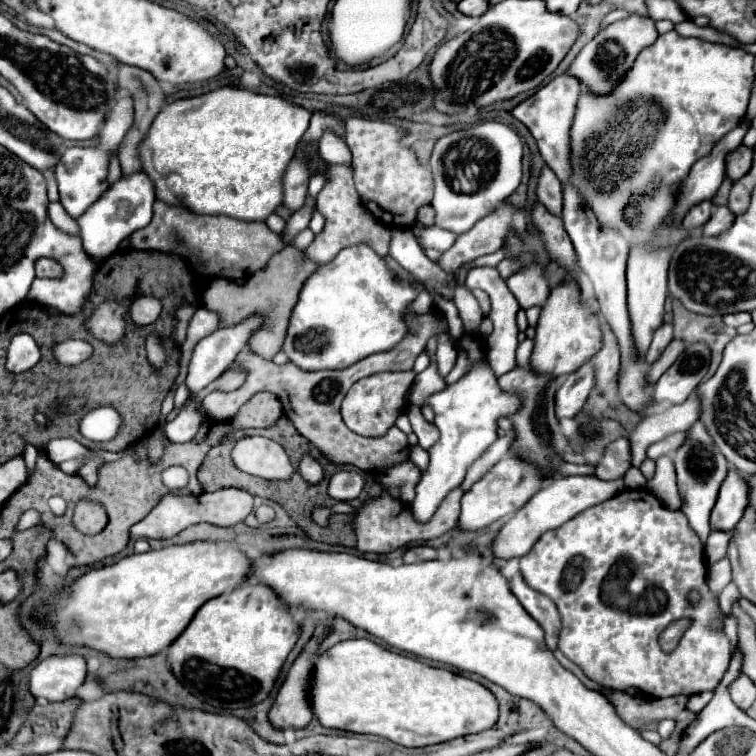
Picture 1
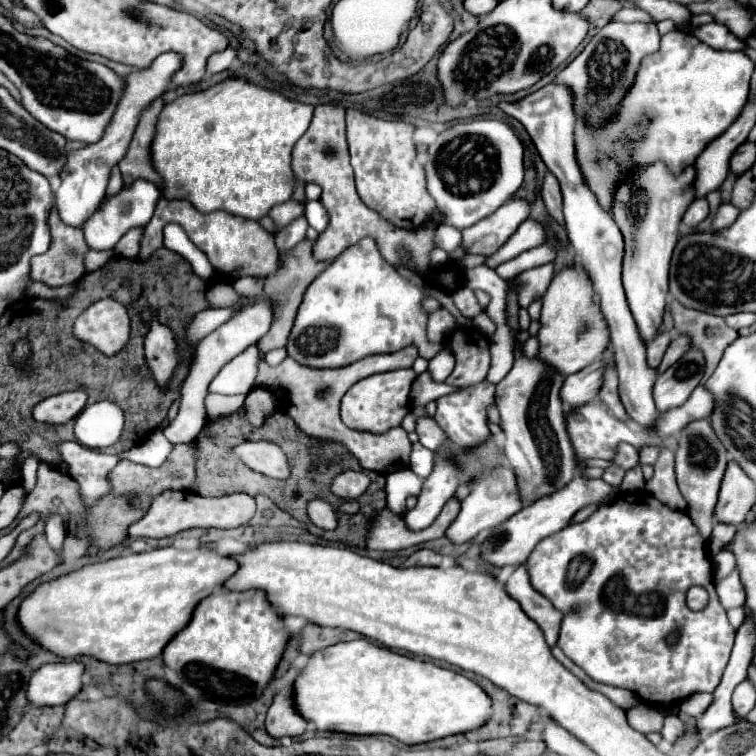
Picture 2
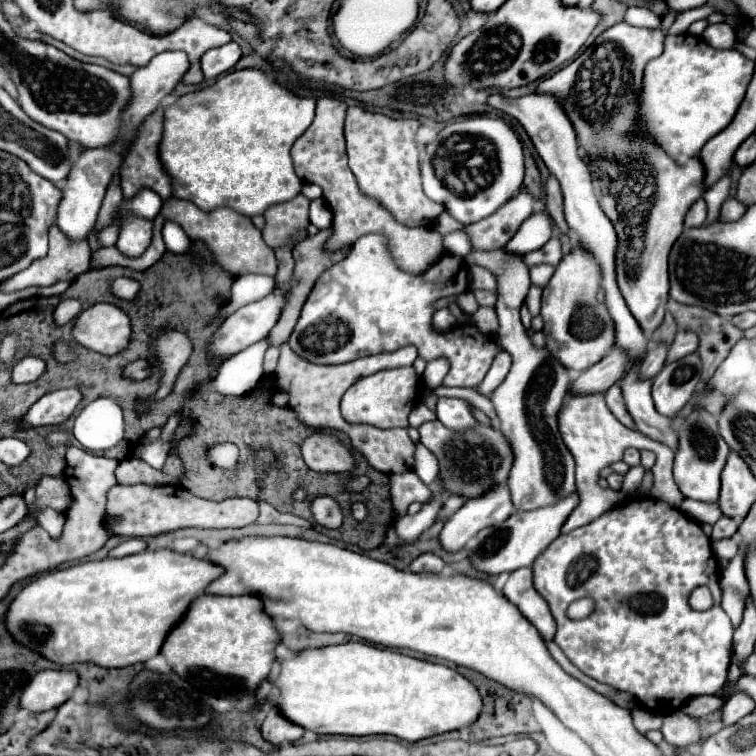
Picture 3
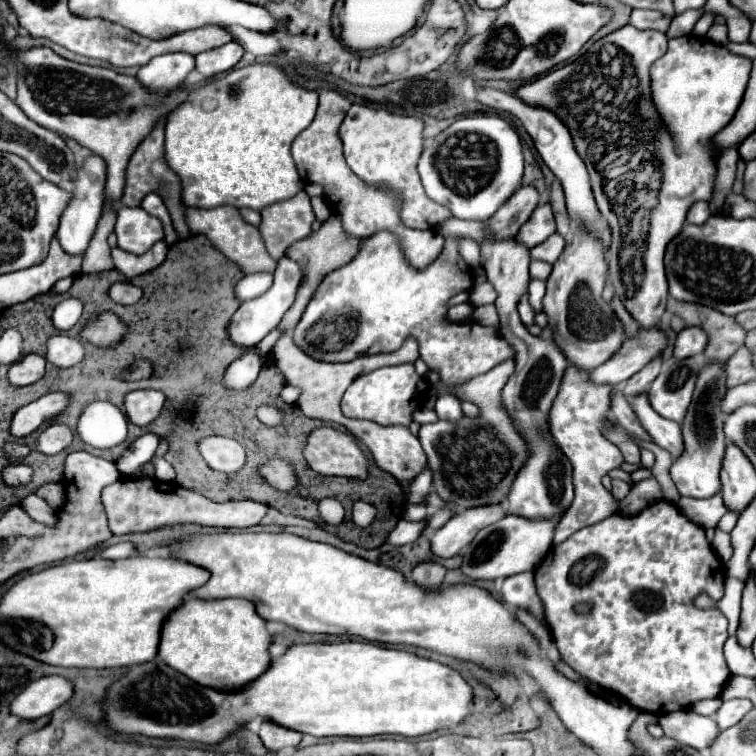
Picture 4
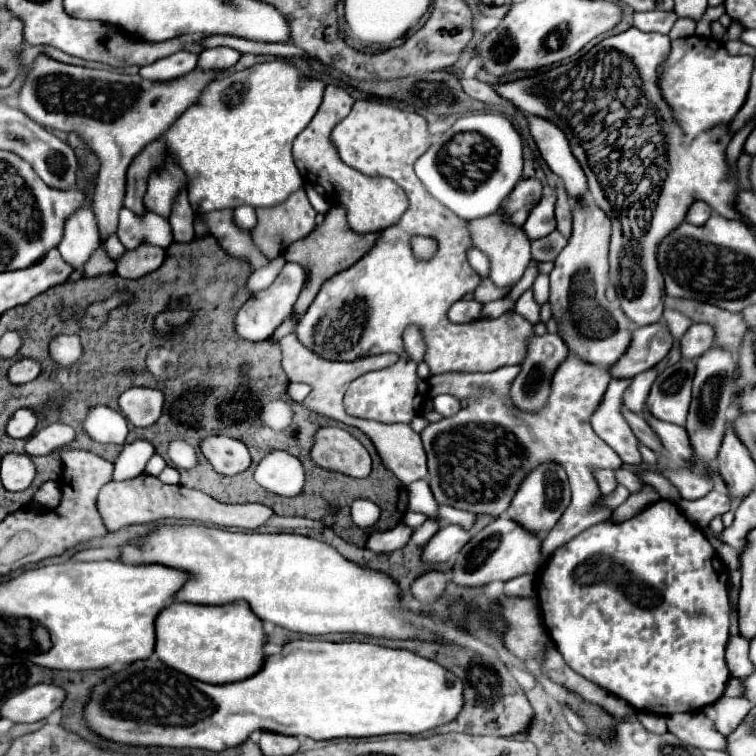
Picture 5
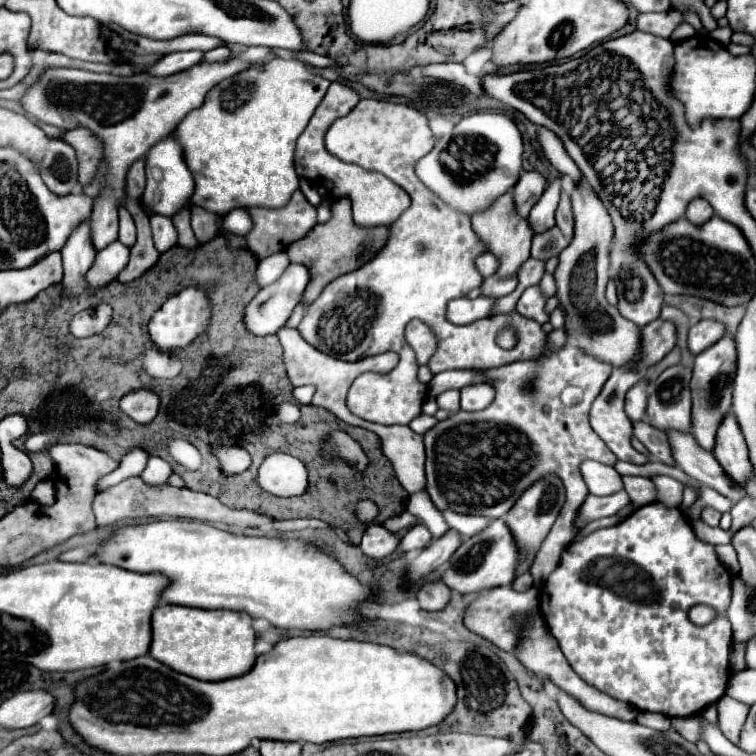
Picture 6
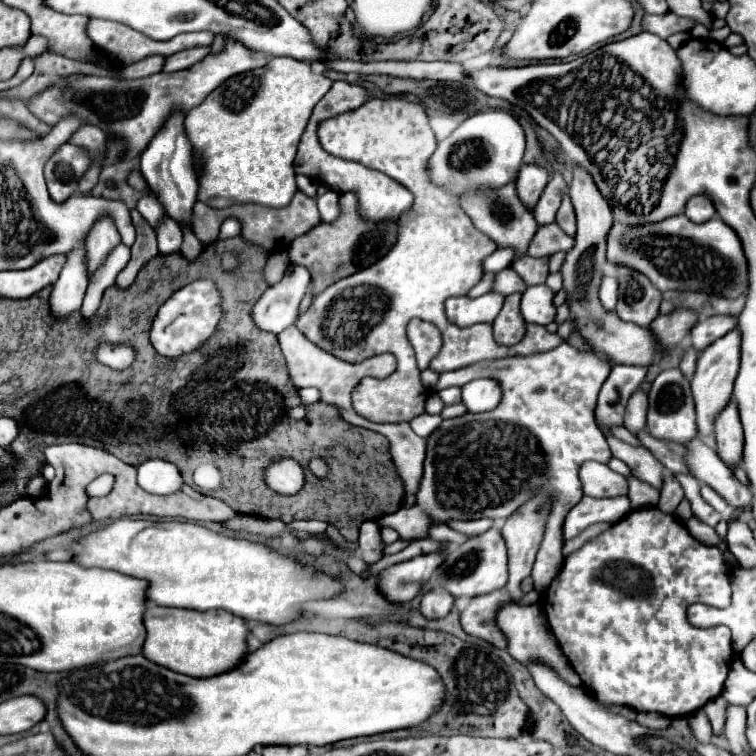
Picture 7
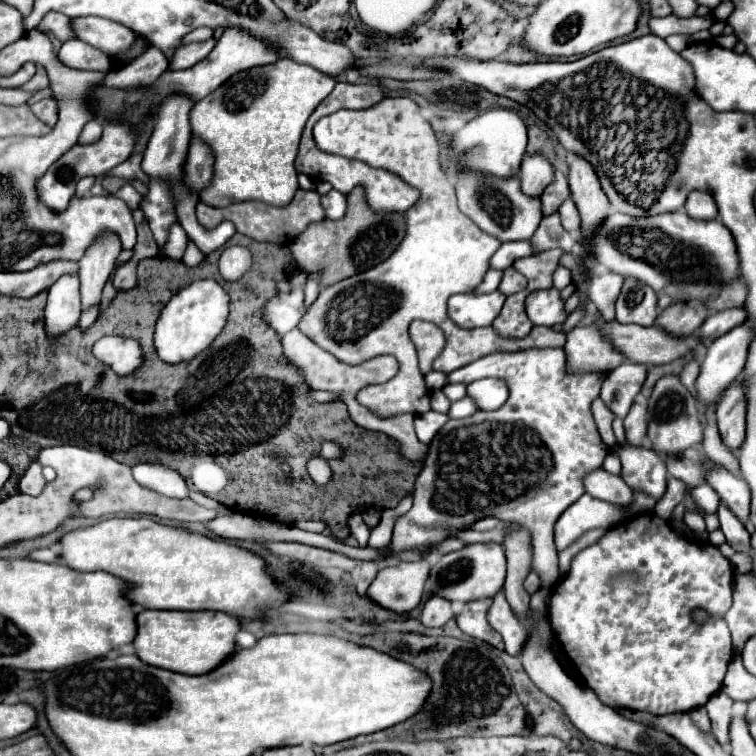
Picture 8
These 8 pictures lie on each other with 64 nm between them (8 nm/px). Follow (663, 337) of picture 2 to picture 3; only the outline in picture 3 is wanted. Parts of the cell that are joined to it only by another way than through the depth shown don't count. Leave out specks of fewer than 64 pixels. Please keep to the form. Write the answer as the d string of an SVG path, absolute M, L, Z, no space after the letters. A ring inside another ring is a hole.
M664 344L650 346L650 352L646 354L646 360L640 364L638 370L640 380L652 380L662 370L664 360L666 360L666 346Z

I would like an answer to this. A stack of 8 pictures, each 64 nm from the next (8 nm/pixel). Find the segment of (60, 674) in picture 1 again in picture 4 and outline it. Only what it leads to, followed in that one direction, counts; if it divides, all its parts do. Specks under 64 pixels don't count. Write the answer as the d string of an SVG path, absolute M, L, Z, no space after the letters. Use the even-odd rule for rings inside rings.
M44 676L28 684L12 702L10 714L22 720L38 720L52 714L72 696L72 684L60 676Z

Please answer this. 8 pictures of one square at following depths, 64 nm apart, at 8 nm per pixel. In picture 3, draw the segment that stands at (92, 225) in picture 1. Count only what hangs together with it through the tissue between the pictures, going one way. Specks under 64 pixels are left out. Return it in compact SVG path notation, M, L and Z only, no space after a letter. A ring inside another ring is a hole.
M144 188L132 200L124 200L118 214L122 214L122 212L138 212L140 216L146 216L148 220L154 220L160 214L160 210L162 210L162 198L156 192ZM114 222L114 224L108 226L108 228L104 228L104 230L98 234L98 238L100 238L100 242L102 242L104 246L114 246L116 240L118 240L118 222Z

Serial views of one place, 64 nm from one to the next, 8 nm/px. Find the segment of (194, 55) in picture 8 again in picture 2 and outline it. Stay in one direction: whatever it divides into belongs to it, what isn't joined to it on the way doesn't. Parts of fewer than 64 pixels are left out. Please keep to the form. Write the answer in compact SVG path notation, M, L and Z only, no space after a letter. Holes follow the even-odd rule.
M166 52L160 54L148 68L136 70L126 78L126 92L116 108L116 114L110 122L110 126L106 128L106 134L100 142L92 144L92 146L84 146L80 150L74 150L68 154L68 162L66 168L60 174L60 188L56 190L56 208L60 214L60 220L66 226L72 228L82 228L84 222L98 210L100 202L104 200L104 192L106 192L106 184L110 178L110 170L112 166L116 166L126 150L128 144L132 140L132 134L136 130L136 124L140 120L140 114L166 92L166 86L170 84L172 76L182 68L182 54L178 52Z

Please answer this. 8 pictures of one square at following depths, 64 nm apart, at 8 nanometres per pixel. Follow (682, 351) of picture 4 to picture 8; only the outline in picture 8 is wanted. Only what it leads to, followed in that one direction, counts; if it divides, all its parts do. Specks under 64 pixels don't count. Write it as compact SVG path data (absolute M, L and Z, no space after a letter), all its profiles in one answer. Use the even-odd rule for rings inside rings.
M738 306L738 308L728 308L728 310L720 310L714 312L706 318L706 322L702 324L702 328L698 330L698 336L702 336L702 340L714 340L722 334L726 334L730 328L742 324L746 320L746 308Z

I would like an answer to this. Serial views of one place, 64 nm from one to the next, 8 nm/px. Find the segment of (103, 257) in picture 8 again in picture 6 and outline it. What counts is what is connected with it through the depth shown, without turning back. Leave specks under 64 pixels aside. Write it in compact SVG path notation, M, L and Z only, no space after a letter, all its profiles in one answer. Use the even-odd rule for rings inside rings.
M232 50L230 58L226 62L198 62L196 66L192 66L190 70L172 74L172 76L150 76L150 74L134 74L128 78L122 76L112 76L112 74L94 74L94 72L86 72L86 70L72 70L72 68L56 68L56 70L48 70L46 74L42 74L36 84L26 92L26 96L20 100L20 104L26 108L28 114L32 114L36 120L58 126L62 130L72 130L78 126L90 128L96 136L100 136L100 140L104 142L104 150L106 150L106 166L108 166L108 176L104 182L104 192L94 200L94 212L92 212L92 220L90 220L90 232L92 232L92 244L96 248L96 252L104 250L108 244L118 240L118 204L122 204L122 188L124 188L124 180L126 180L126 172L132 166L132 162L136 162L138 158L142 158L152 146L154 142L166 138L174 126L194 108L198 108L204 102L204 96L224 78L230 78L246 68L250 68L252 64L246 62L242 58L242 50Z

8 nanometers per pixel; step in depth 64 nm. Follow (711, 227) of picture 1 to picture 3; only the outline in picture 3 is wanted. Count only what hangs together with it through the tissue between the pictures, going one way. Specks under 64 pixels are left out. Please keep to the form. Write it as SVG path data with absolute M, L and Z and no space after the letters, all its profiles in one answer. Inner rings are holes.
M728 198L728 200L722 204L720 220L722 220L722 222L734 222L734 220L742 218L744 212L746 212L746 206L744 206L742 202L738 202L736 198Z

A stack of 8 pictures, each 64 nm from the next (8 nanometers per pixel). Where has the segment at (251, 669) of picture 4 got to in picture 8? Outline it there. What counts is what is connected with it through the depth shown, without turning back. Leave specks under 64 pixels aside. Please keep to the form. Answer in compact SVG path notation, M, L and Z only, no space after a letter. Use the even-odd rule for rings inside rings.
M142 610L136 616L138 634L134 638L136 656L158 668L170 668L172 672L198 674L214 668L222 656L232 652L234 636L242 628L240 620L224 612L176 612L176 610Z

